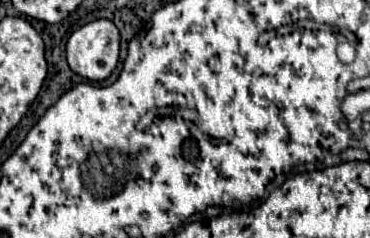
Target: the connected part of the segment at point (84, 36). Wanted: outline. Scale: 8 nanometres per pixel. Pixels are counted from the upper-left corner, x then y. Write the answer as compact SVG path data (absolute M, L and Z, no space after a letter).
M97 19L79 27L67 41L71 71L89 81L105 81L119 63L119 31L113 21Z

